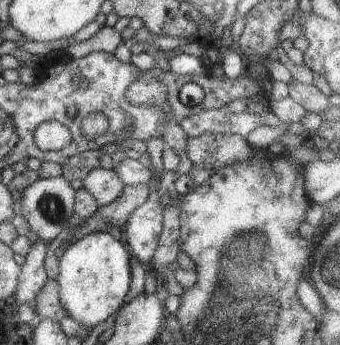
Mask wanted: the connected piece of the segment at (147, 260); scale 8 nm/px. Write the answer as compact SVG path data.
M147 200L137 206L129 216L125 226L125 241L129 251L148 268L152 268L152 257L158 246L159 236L164 222L164 209L157 201Z

